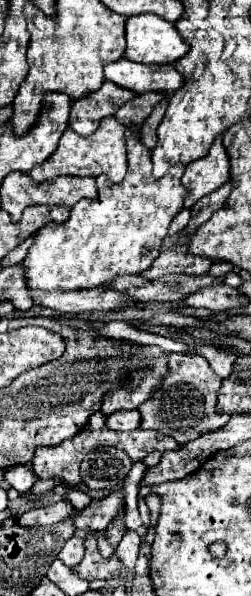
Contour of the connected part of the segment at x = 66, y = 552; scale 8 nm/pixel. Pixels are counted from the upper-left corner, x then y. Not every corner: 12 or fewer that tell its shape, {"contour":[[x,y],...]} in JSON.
{"contour":[[70,538],[58,554],[68,568],[78,566],[84,542]]}

